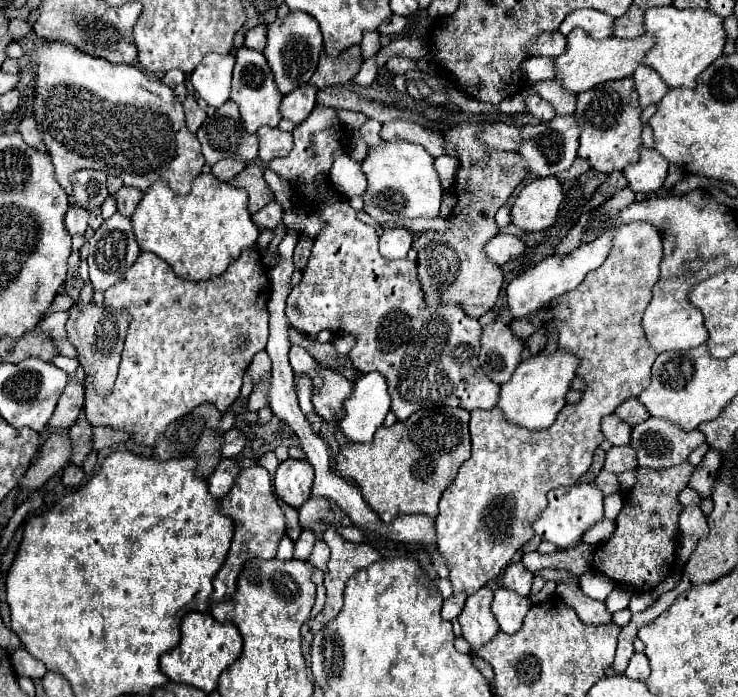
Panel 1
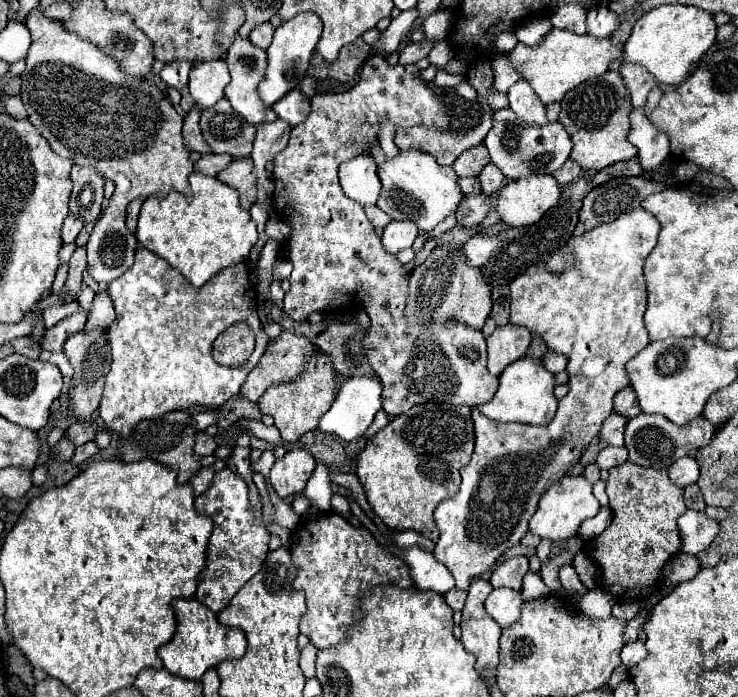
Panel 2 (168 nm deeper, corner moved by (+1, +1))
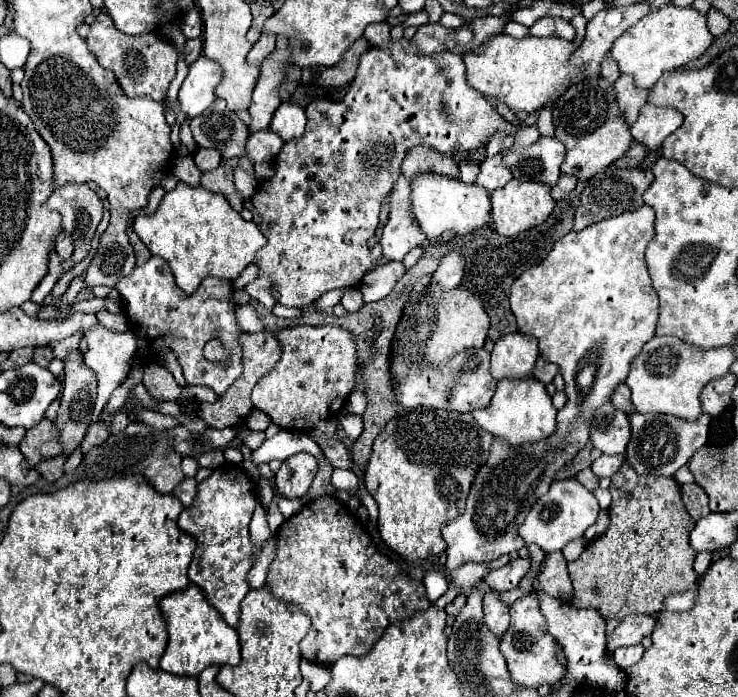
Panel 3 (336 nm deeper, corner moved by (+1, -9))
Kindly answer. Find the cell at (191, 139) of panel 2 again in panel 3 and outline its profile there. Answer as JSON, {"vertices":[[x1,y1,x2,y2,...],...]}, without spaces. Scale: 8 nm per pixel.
{"vertices":[[197,149,197,153,193,155,195,159,195,165,205,173,205,171,213,171,215,167,219,167,221,163,221,155,219,151,213,151,213,149]]}

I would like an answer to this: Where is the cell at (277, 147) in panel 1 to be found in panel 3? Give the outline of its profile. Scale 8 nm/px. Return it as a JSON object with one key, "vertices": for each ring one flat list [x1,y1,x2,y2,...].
{"vertices":[[271,129,255,131,249,135,247,141,247,157,253,163,263,163,263,161,271,163,281,151,281,147,283,147,283,139]]}

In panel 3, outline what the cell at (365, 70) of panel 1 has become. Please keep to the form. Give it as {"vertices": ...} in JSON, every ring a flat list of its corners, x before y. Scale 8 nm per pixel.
{"vertices":[[419,11,419,13,407,15,405,21,401,23,401,27,403,29,407,29,407,27,419,27,419,25,425,25,425,23,427,23,427,15,425,15,425,11]]}

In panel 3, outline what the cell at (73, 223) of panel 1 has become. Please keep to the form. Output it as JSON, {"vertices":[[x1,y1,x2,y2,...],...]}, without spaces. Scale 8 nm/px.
{"vertices":[[63,233,57,237,55,251,59,253,59,257,61,257,63,261,67,261,67,259,73,255,73,247,75,247,75,241,73,241,73,237,69,237,69,235,63,235]]}

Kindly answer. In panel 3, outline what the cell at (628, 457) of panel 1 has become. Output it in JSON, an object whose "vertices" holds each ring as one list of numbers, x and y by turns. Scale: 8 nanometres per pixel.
{"vertices":[[601,455,599,459,593,461,591,469,597,477,611,477,619,471,623,461,625,461,625,455]]}

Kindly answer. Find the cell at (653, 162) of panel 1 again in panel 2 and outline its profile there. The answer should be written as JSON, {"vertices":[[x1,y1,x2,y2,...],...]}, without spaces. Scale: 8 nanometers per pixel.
{"vertices":[[643,107,631,111,629,141,639,149,639,161,645,171,657,169,669,155,669,139,649,121]]}

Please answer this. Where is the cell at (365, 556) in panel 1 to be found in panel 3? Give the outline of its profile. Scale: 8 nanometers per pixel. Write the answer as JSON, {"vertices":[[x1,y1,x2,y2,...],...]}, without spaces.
{"vertices":[[323,497,323,499,317,499,317,501,307,503,295,517,287,519,287,521,281,525,281,529,279,529,277,535,275,535,275,539,277,539,277,555,275,555,275,561,271,563,271,569,269,569,269,575,267,575,267,585,273,587,273,595,275,595,277,599,283,599,283,601,287,601,287,603,297,603,297,605,311,617,313,625,311,625,311,629,307,631,307,635,305,635,303,641,301,641,301,655,303,655,307,661,311,661,311,663,317,663,317,665,327,667,327,665,335,663,339,657,343,657,343,655,365,655,365,653,381,639,383,631,385,631,391,623,403,621,403,619,411,617,415,611,425,611,425,609,431,605,429,599,427,599,427,595,425,595,423,581,409,577,395,561,391,561,391,559,385,557,383,553,379,553,377,547,375,547,375,543,371,541,371,537,369,537,369,533,364,524,361,521,359,523,355,515,353,513,351,515,350,511,347,511,347,505,341,503,341,501,337,501,335,497]]}

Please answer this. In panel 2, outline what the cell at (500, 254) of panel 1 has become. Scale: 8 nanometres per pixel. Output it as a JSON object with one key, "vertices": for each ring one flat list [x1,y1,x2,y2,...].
{"vertices":[[473,235,467,243,463,243,461,253,467,259,467,265,481,267,489,261,493,253,499,249,499,239,495,235]]}

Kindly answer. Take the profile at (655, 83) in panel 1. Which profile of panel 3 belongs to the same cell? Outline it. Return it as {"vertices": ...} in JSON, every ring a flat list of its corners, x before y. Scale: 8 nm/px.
{"vertices":[[621,75,617,81,615,81,615,93,617,93,617,103,619,103,619,109,623,111,623,117,627,121,627,125,633,125,641,107,645,105,647,101,647,93,645,89,639,89,635,83,633,83,633,77,629,75]]}

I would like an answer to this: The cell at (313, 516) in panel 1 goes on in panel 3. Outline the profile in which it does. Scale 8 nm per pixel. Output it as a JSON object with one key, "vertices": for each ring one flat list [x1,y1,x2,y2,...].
{"vertices":[[283,497,279,499,279,511,283,513,285,519,291,519,291,517,297,515,301,509,303,509,303,501,299,501,299,499,295,499,295,501,283,499]]}

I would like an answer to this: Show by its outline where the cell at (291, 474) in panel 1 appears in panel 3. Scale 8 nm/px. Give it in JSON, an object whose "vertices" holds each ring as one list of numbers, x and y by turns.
{"vertices":[[297,453,283,461,281,469,275,473,275,485,279,495,285,499,299,499,311,487,317,475,317,461,309,453]]}

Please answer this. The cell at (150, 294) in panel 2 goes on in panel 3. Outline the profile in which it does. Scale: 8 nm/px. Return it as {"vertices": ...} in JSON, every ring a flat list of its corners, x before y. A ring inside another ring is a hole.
{"vertices":[[151,257,143,265,135,267,129,277,123,277,115,289,121,295,129,329,137,337,137,359,141,359,143,365,157,363,159,351,169,349,175,353,187,383,205,385,213,389,217,397,221,397,239,379,243,371,239,335,243,335,243,329,235,317,237,305,233,301,231,281,207,277,193,295,185,295,175,285,173,273,169,273,169,265,161,257],[211,339,221,339,221,343,231,349,233,359,227,367,213,365,203,357,203,347]]}

